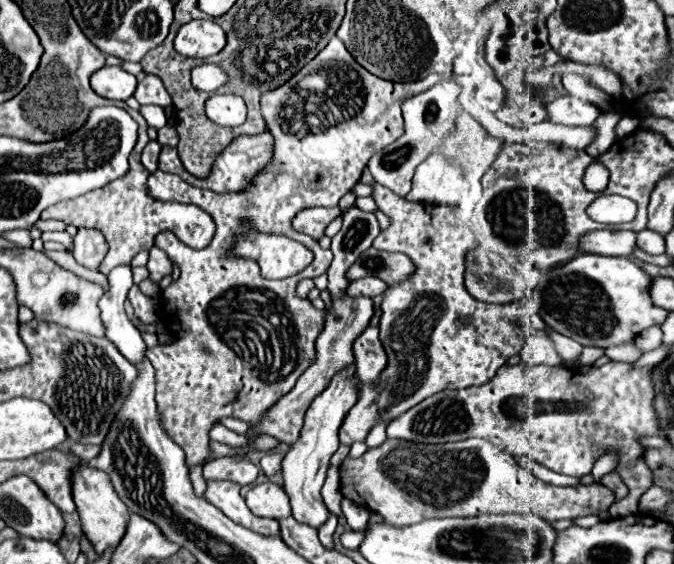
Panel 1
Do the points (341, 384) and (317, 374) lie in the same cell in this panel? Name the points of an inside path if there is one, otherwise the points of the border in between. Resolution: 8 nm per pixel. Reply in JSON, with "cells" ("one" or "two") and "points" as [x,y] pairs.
{"cells":"two","points":[[290,446],[299,440],[306,411],[312,404],[314,397],[326,389],[336,373],[339,373],[346,365],[355,362]]}

